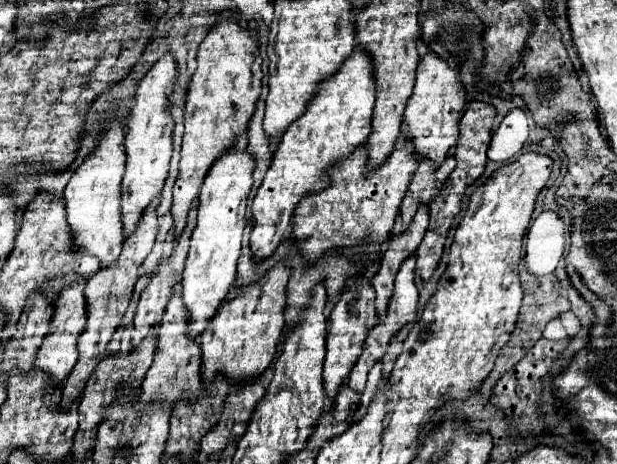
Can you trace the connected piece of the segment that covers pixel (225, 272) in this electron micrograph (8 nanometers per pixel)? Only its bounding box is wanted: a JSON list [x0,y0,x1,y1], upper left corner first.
[182,150,254,340]

